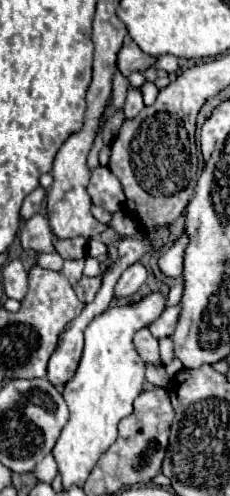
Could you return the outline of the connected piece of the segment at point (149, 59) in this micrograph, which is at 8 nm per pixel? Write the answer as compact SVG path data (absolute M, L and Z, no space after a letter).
M124 43L118 53L118 69L122 71L124 77L128 77L132 71L144 73L154 63L156 63L156 57L140 51L136 43Z

